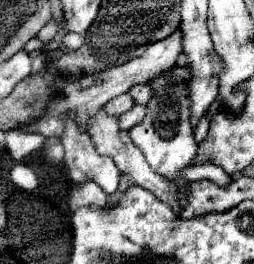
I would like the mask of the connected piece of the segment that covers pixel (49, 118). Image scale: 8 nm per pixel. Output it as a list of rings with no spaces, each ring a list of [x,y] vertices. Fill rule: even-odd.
[[[178,28],[172,36],[168,36],[168,38],[160,40],[160,42],[150,44],[150,46],[148,46],[148,50],[146,50],[140,58],[134,58],[134,60],[130,60],[130,62],[126,62],[126,64],[122,64],[122,66],[108,68],[106,72],[102,72],[102,74],[98,74],[98,76],[82,78],[82,80],[78,80],[78,82],[68,84],[66,96],[64,96],[64,98],[56,98],[56,100],[52,100],[52,104],[48,106],[48,112],[38,120],[38,124],[30,124],[30,126],[28,126],[28,128],[24,128],[24,130],[28,130],[28,132],[38,132],[38,134],[42,134],[42,136],[46,136],[46,138],[50,138],[50,136],[62,136],[62,132],[64,132],[64,124],[66,124],[68,120],[72,120],[72,118],[74,118],[74,120],[76,120],[76,124],[80,126],[80,130],[88,132],[88,124],[90,124],[92,116],[100,110],[100,106],[102,106],[104,102],[108,102],[110,98],[114,98],[114,96],[118,96],[118,94],[126,92],[132,84],[146,84],[154,74],[158,74],[158,72],[162,72],[162,70],[166,70],[166,68],[174,66],[174,64],[176,64],[176,58],[178,58],[180,54],[182,54],[182,28]]]

